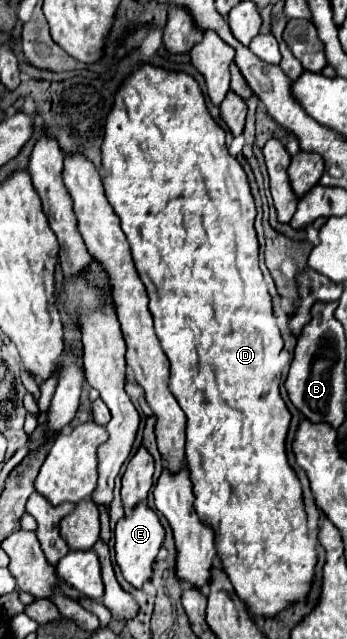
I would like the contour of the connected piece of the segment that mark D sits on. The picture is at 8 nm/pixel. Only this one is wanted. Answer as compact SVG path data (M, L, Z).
M143 64L135 74L131 74L125 84L115 94L115 104L107 116L105 124L105 138L103 138L103 186L105 194L115 210L115 214L121 220L121 230L125 232L129 244L131 244L131 256L133 264L137 268L137 274L141 282L147 288L149 294L149 310L155 320L155 332L161 342L161 348L171 364L171 376L169 376L169 390L177 398L179 406L183 408L187 416L187 444L185 444L185 460L189 468L189 478L193 482L193 494L195 494L195 510L203 524L207 524L215 534L215 550L221 560L223 572L229 576L237 596L247 606L249 614L253 618L275 618L279 612L283 612L289 604L305 602L307 594L311 590L311 582L315 576L315 564L317 564L317 552L315 544L309 536L307 528L307 514L303 506L303 492L301 482L295 474L295 470L287 462L285 454L285 438L291 422L291 414L279 394L279 378L281 378L281 360L279 354L283 350L283 338L279 334L273 310L271 310L271 296L267 292L267 284L263 282L263 274L259 270L259 244L255 236L255 202L249 190L247 174L243 172L241 164L227 152L225 148L225 132L219 128L219 124L209 116L209 110L205 106L203 92L199 84L189 74L177 74L177 72L165 72L161 68Z

